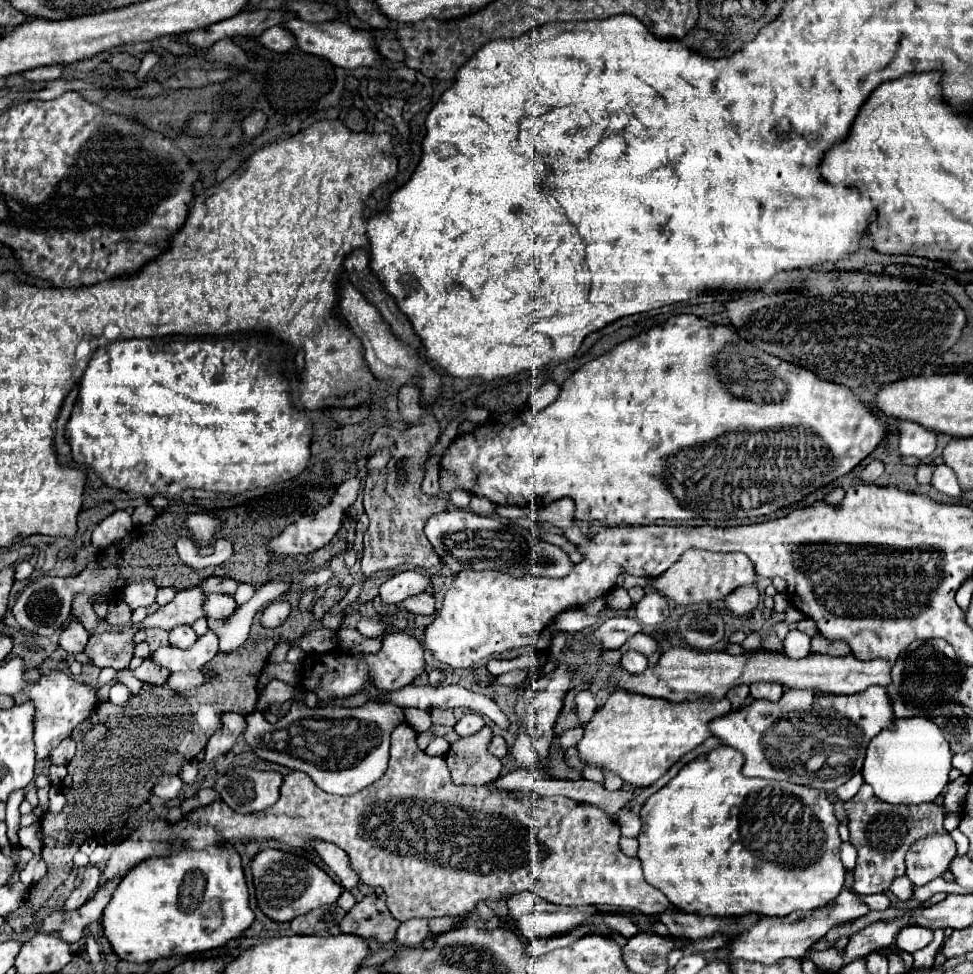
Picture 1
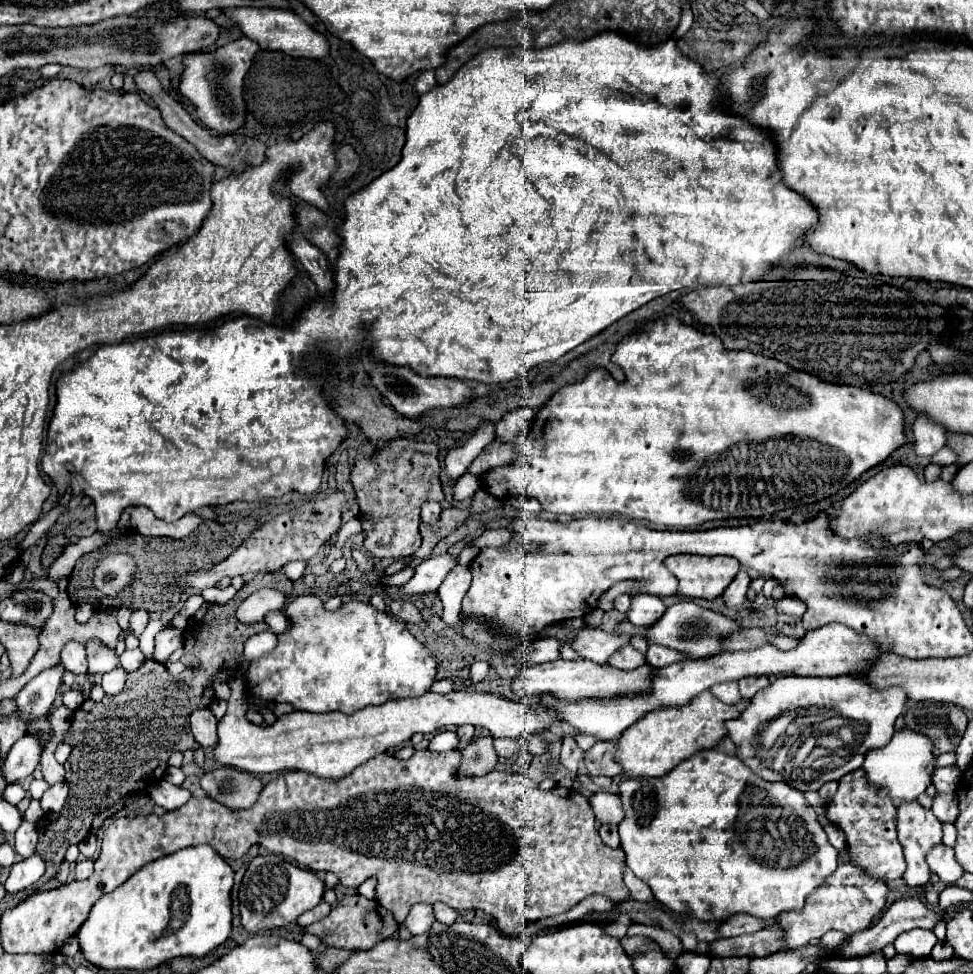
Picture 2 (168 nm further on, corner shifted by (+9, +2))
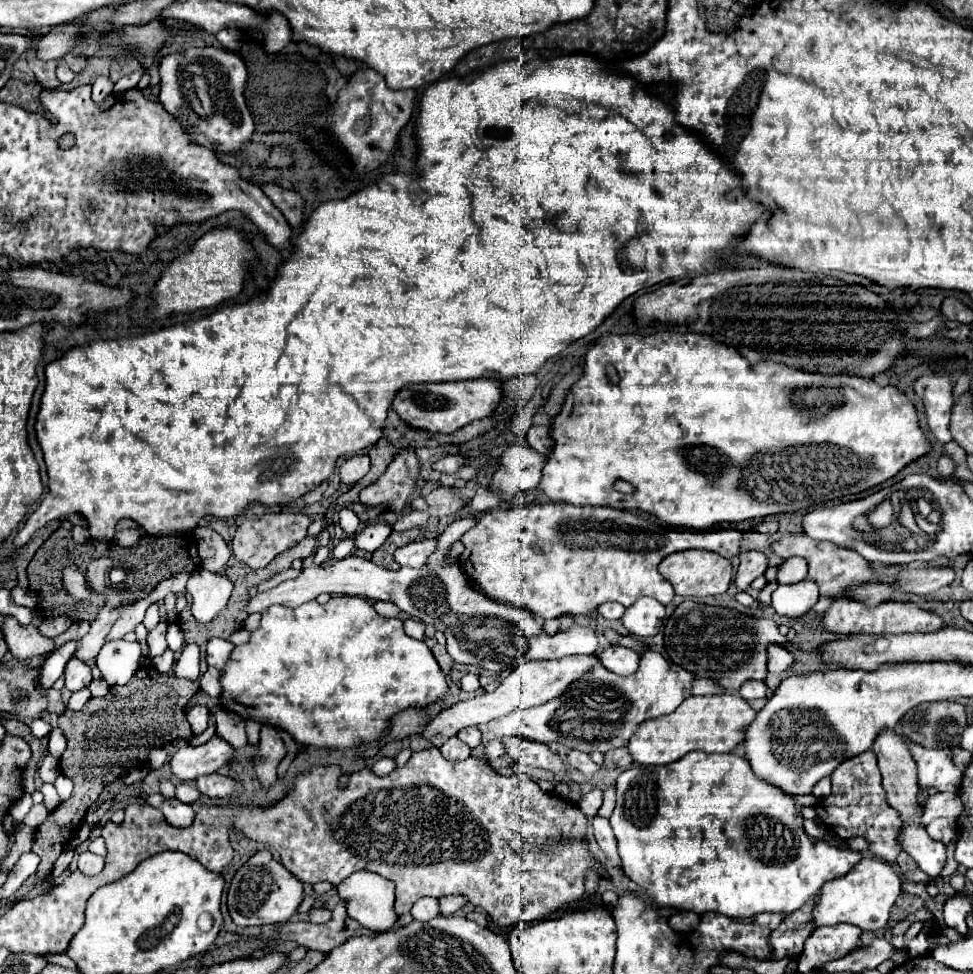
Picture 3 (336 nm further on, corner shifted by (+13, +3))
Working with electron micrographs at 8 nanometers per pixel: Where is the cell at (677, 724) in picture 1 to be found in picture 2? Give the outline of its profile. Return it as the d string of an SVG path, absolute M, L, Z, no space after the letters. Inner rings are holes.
M705 690L685 706L659 708L641 716L617 738L615 762L623 768L623 774L627 778L665 776L679 762L687 760L695 752L713 748L725 736L723 722L737 716L739 716L739 710L735 706L723 704L709 690Z

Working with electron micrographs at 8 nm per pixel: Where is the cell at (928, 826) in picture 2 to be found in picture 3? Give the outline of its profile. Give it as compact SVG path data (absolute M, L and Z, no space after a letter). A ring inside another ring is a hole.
M883 729L881 735L875 737L871 749L875 751L877 761L879 761L879 769L881 769L881 775L883 775L883 787L887 791L889 803L901 813L903 821L921 821L923 809L917 805L917 793L919 793L917 765L915 765L913 757L909 755L909 747L905 745L903 735L895 729Z

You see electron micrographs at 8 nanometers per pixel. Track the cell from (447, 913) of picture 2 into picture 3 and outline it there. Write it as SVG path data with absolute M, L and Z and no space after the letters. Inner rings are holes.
M449 895L441 897L439 903L441 903L441 915L453 915L455 911L463 909L469 903L469 899L465 895Z

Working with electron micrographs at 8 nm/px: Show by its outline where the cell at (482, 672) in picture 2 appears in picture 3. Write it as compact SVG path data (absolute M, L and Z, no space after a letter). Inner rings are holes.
M467 673L467 675L461 679L461 689L463 689L465 693L473 693L473 691L477 691L477 689L479 689L479 675L475 675L475 673Z

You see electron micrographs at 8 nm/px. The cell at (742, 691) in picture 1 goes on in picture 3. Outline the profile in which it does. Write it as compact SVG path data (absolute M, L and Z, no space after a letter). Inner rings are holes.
M693 679L691 685L691 695L711 695L711 693L719 693L721 687L713 687L713 683L709 683L709 679Z

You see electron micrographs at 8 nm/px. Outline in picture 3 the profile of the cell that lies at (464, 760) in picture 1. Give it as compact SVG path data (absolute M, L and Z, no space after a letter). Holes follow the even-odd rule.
M493 739L493 741L487 743L487 747L485 747L485 757L487 757L487 761L493 761L493 759L501 757L503 753L505 753L505 747L503 747L501 739Z

